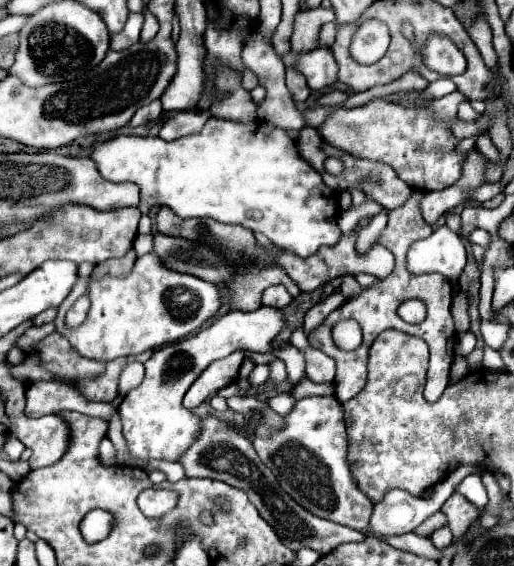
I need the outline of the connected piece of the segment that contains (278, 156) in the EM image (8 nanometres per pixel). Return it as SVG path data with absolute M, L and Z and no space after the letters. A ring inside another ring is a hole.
M209 118L207 124L203 126L201 132L193 134L193 136L185 136L185 138L177 138L173 142L165 142L161 138L151 138L151 136L115 136L113 140L107 142L99 142L93 148L91 158L97 162L97 168L101 172L101 176L105 180L113 180L113 182L135 182L141 188L141 200L138 206L142 215L147 215L151 206L159 204L159 206L169 206L177 216L181 218L215 218L223 224L241 224L253 232L261 232L265 234L277 248L293 252L295 256L307 258L311 254L315 254L321 246L331 246L337 244L337 240L341 238L341 230L337 226L337 194L327 186L327 198L325 198L325 182L321 180L321 174L315 172L297 152L297 144L295 140L287 134L287 130L283 128L273 128L273 124L261 124L261 120L253 120L253 122L233 122L233 120L221 120L221 118Z

